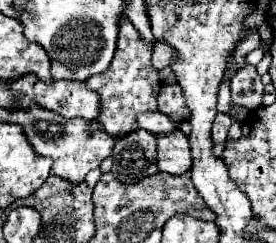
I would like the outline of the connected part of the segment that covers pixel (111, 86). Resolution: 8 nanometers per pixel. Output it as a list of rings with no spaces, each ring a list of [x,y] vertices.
[[[128,17],[120,21],[118,47],[110,67],[106,69],[106,73],[92,75],[86,81],[86,87],[90,91],[96,91],[100,97],[98,123],[104,127],[104,131],[108,131],[108,135],[114,135],[116,139],[138,129],[136,117],[140,113],[158,111],[158,93],[162,83],[158,79],[158,69],[154,69],[152,65],[152,45],[140,37]]]

